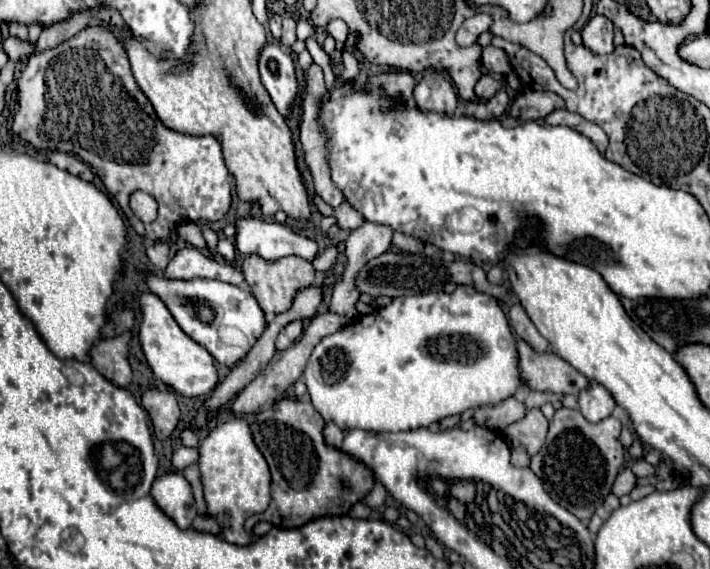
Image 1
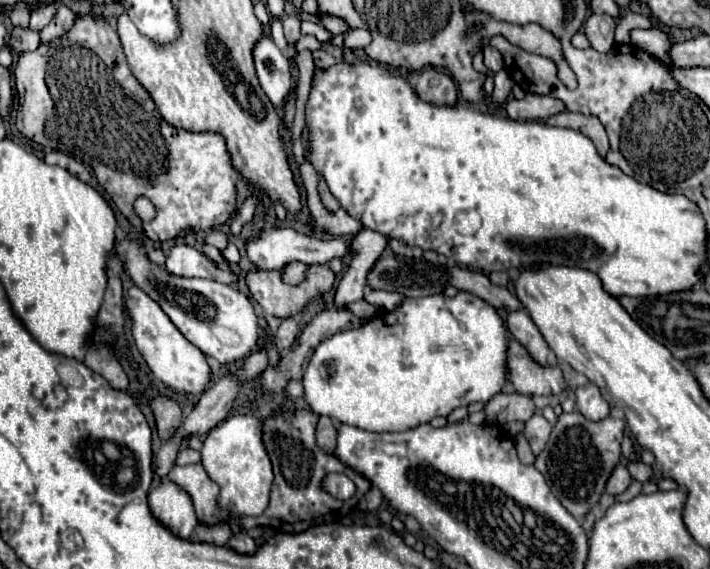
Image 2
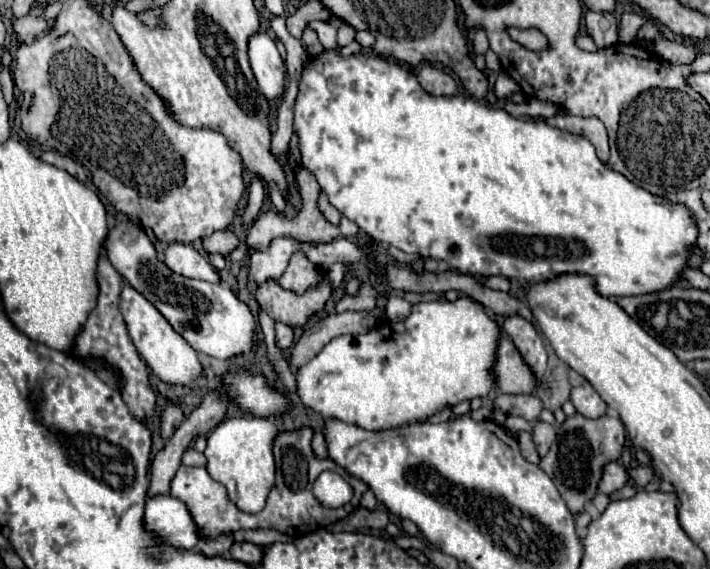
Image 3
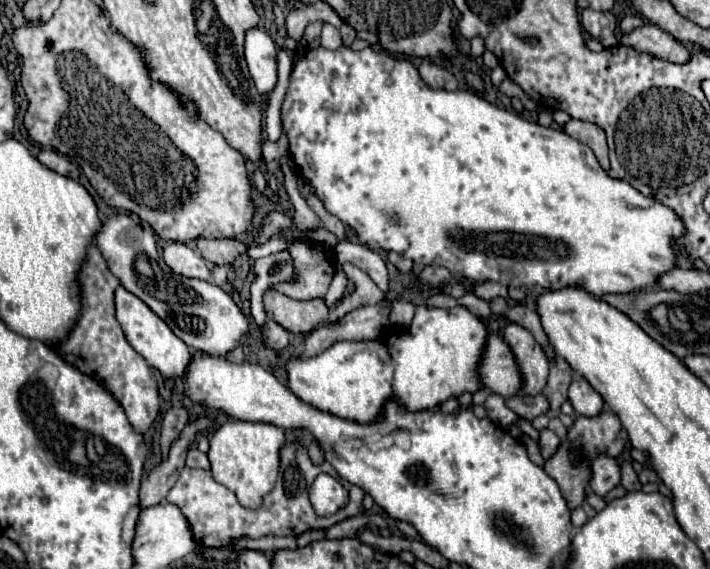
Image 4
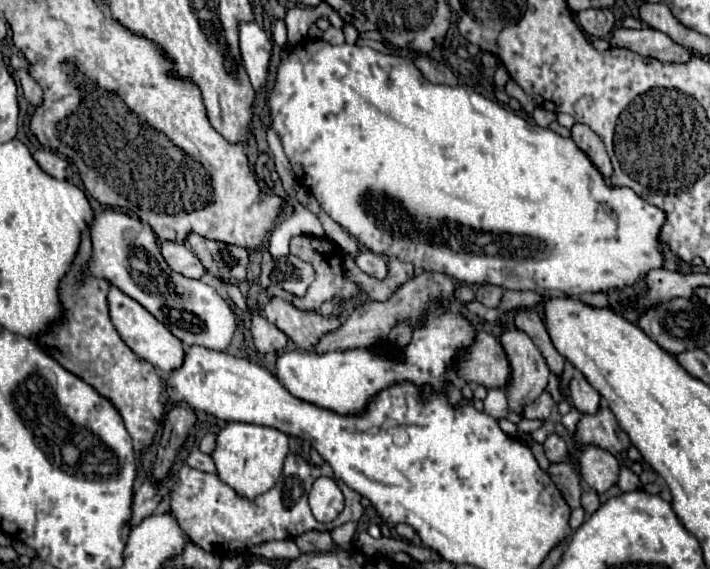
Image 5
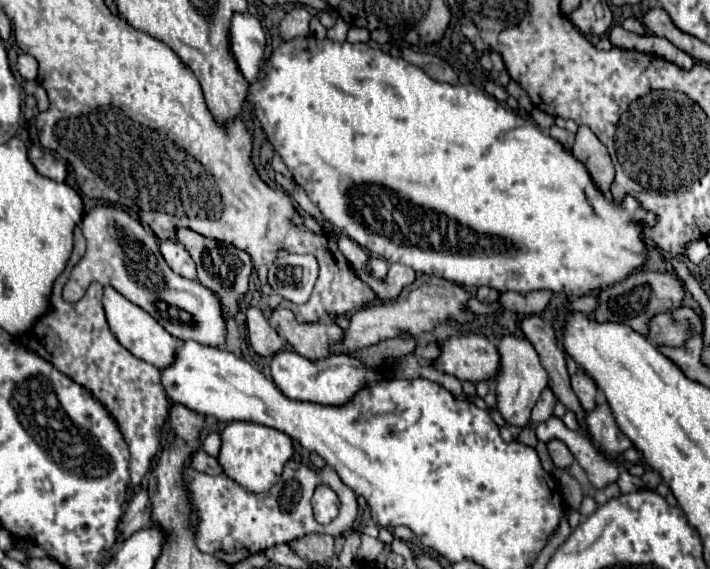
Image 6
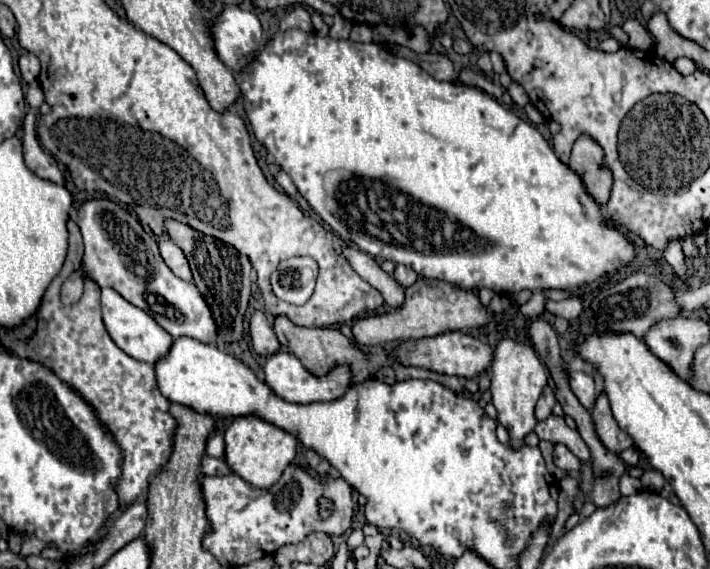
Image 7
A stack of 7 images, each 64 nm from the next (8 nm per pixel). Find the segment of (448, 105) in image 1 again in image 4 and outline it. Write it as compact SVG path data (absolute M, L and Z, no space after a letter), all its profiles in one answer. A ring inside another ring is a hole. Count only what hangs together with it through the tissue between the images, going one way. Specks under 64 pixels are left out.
M422 60L420 66L418 66L418 72L420 72L420 78L430 88L436 88L436 90L440 90L440 88L444 88L444 90L456 90L458 88L456 78L448 70L432 64L430 60Z

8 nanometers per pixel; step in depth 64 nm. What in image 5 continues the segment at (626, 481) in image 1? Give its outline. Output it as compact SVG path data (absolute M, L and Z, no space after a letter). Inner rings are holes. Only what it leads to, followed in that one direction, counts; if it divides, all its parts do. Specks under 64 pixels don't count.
M584 448L580 454L580 470L584 480L598 492L606 492L618 482L618 460L602 448Z

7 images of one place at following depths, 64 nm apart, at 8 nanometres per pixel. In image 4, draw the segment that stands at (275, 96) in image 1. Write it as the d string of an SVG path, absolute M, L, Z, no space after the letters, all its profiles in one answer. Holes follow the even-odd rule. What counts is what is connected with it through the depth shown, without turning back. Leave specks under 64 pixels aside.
M252 28L246 32L244 48L246 48L246 62L258 92L270 94L278 82L276 42L266 32Z

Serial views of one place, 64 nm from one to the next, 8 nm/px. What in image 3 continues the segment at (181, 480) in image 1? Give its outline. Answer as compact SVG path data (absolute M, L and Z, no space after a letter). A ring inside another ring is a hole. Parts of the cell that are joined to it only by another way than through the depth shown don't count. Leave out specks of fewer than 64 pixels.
M156 494L146 502L146 528L156 530L164 544L192 550L198 542L198 528L188 506L172 494Z

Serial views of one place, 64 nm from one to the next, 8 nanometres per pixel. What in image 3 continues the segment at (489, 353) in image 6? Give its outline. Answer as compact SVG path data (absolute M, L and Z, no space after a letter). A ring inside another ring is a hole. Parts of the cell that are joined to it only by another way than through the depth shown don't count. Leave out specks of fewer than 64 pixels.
M502 332L502 338L500 338L494 374L496 374L498 388L508 394L532 394L540 388L540 382L534 376L532 368L524 362L522 354L512 344L506 332Z

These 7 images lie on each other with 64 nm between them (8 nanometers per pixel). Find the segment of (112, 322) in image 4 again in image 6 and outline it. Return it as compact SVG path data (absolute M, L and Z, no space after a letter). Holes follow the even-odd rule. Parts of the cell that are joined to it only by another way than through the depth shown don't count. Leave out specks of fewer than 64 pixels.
M76 228L74 252L68 260L66 270L54 282L50 298L52 310L46 316L42 316L36 322L36 326L20 338L20 342L32 352L50 360L60 372L70 376L74 382L88 388L116 418L130 448L130 478L132 478L130 488L134 488L144 478L152 458L160 448L160 430L168 416L168 400L160 384L160 370L130 354L112 334L102 306L102 292L104 292L102 284L92 282L88 286L88 292L76 304L70 304L62 298L62 288L72 268L84 256L84 250L86 250L86 238L82 230Z

